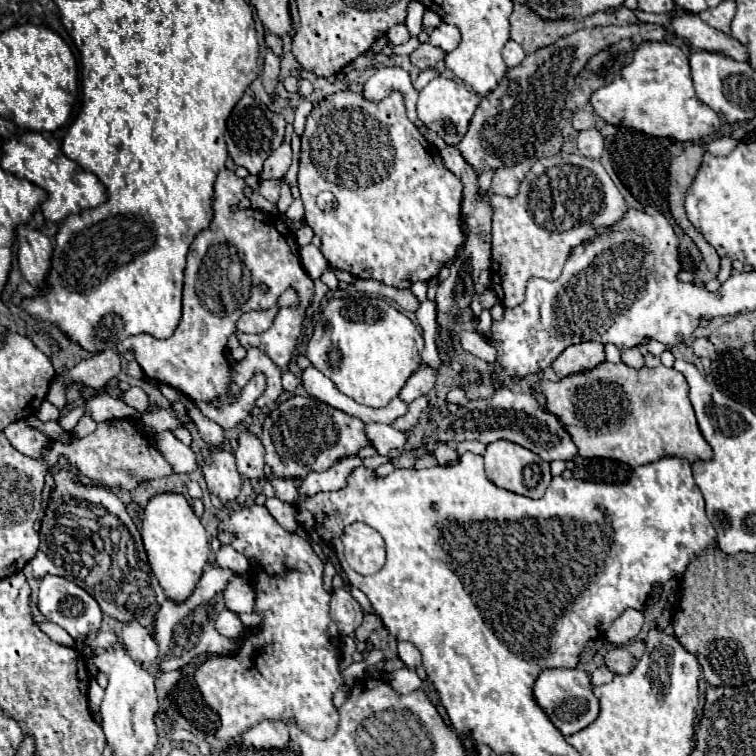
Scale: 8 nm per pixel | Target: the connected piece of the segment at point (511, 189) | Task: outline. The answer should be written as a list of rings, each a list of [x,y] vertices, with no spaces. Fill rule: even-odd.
[[[528,159],[524,163],[518,163],[518,167],[504,167],[502,171],[496,171],[490,191],[494,195],[504,195],[504,197],[518,195],[518,187],[524,181],[526,173],[530,171],[532,163],[534,163],[534,159]]]

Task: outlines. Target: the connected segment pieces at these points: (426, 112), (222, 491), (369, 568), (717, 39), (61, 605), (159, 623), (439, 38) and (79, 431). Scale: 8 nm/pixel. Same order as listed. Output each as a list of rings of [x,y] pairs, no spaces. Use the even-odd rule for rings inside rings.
[[[436,77],[432,79],[418,97],[418,117],[430,127],[434,129],[448,145],[458,145],[462,141],[462,137],[468,131],[470,119],[476,111],[480,103],[480,97],[474,95],[474,91],[468,91],[464,83],[458,83],[454,79],[446,79],[446,77]]]
[[[230,451],[210,453],[204,459],[202,473],[210,493],[216,495],[222,503],[230,503],[240,495],[242,477],[236,471],[236,461]]]
[[[354,523],[342,533],[344,555],[348,564],[361,575],[372,575],[382,569],[386,551],[384,539],[366,523]]]
[[[684,13],[672,19],[672,29],[686,37],[692,47],[704,49],[704,51],[718,51],[724,57],[730,57],[734,61],[750,61],[748,49],[736,41],[732,35],[722,33],[710,25],[706,25],[698,15]]]
[[[46,575],[42,579],[40,591],[38,591],[38,609],[46,617],[46,621],[52,621],[52,623],[64,627],[74,637],[74,641],[78,641],[78,643],[80,643],[80,637],[90,635],[90,633],[98,633],[98,629],[100,629],[102,611],[100,611],[100,605],[96,603],[96,599],[90,597],[76,583],[66,581],[62,577]]]
[[[210,563],[198,581],[196,591],[186,599],[186,603],[174,603],[166,599],[166,603],[158,611],[158,619],[154,623],[154,639],[158,645],[158,665],[162,671],[178,669],[180,665],[188,665],[192,659],[200,655],[232,655],[240,647],[240,639],[228,639],[220,635],[214,627],[214,621],[220,611],[226,609],[224,605],[224,589],[226,585],[236,579],[238,573],[234,569],[222,569]]]
[[[440,23],[440,27],[436,27],[430,33],[430,43],[434,43],[436,47],[442,47],[444,51],[456,49],[460,39],[462,39],[460,29],[456,25],[450,25],[450,23]]]
[[[84,417],[84,419],[80,419],[80,421],[78,421],[78,425],[74,427],[72,435],[74,435],[74,437],[86,437],[86,435],[88,435],[88,433],[92,433],[94,429],[96,429],[96,421],[94,421],[94,419]]]

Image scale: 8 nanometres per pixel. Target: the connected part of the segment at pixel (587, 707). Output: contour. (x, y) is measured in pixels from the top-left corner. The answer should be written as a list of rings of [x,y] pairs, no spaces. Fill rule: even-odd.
[[[544,669],[536,679],[534,697],[564,737],[582,731],[584,727],[594,723],[600,713],[600,703],[592,691],[590,675],[582,669]]]

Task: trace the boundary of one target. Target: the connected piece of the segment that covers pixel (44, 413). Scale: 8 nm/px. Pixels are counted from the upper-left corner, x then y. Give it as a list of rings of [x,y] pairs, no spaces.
[[[42,401],[40,409],[38,409],[34,415],[36,415],[36,419],[38,419],[38,421],[46,423],[46,421],[58,421],[58,417],[60,417],[60,411],[58,411],[58,409],[56,409],[52,403],[48,403],[48,401]]]

